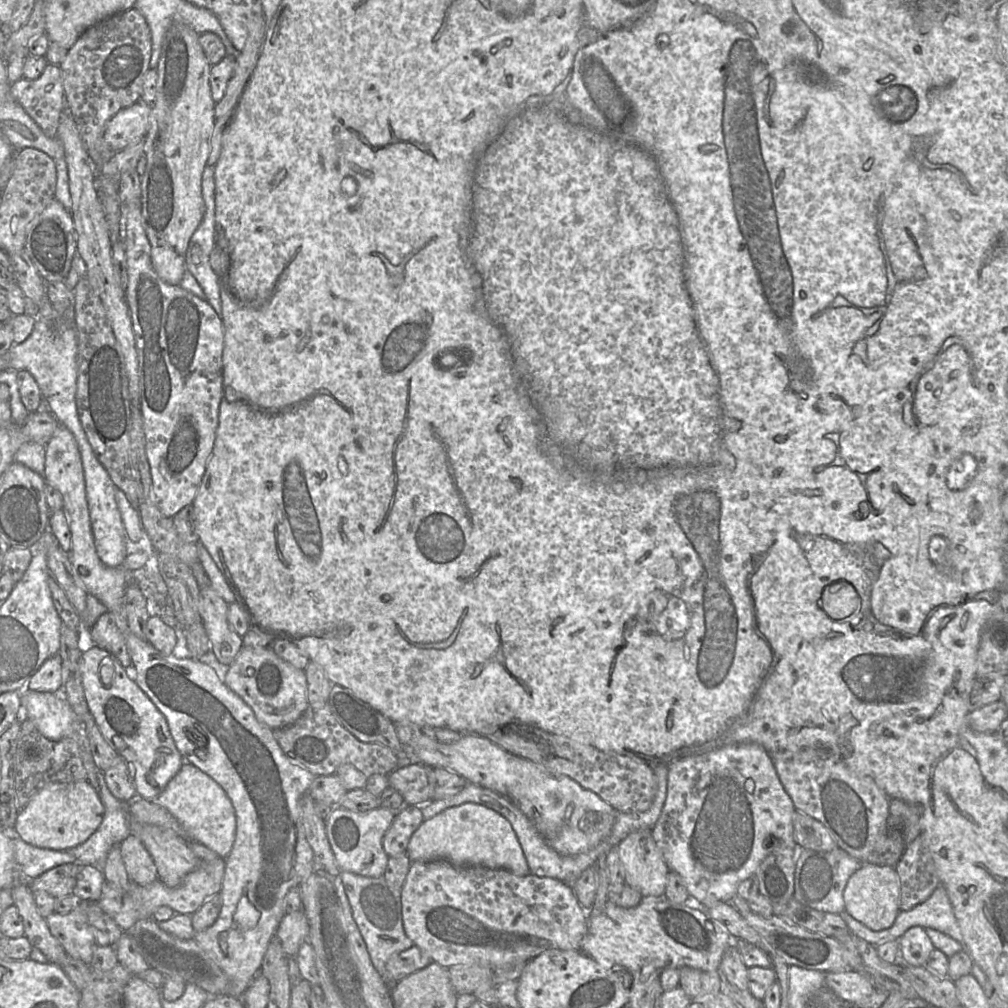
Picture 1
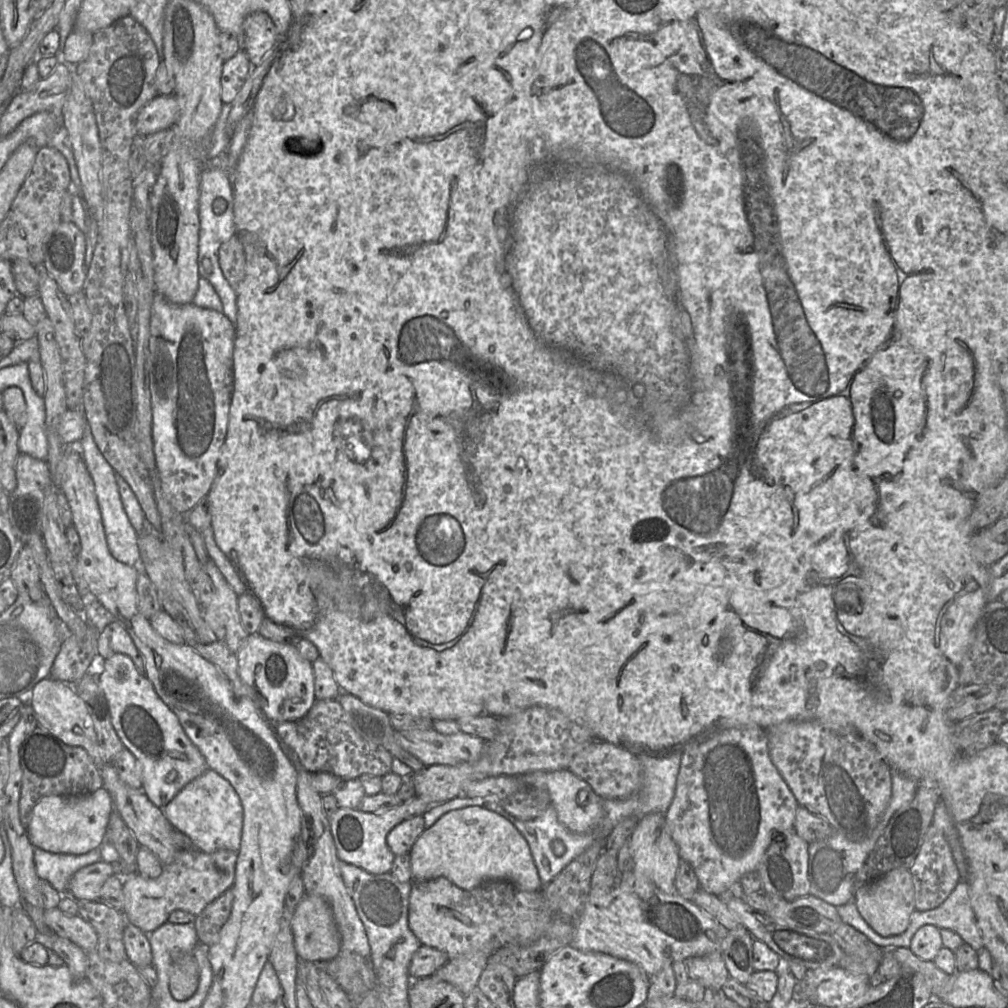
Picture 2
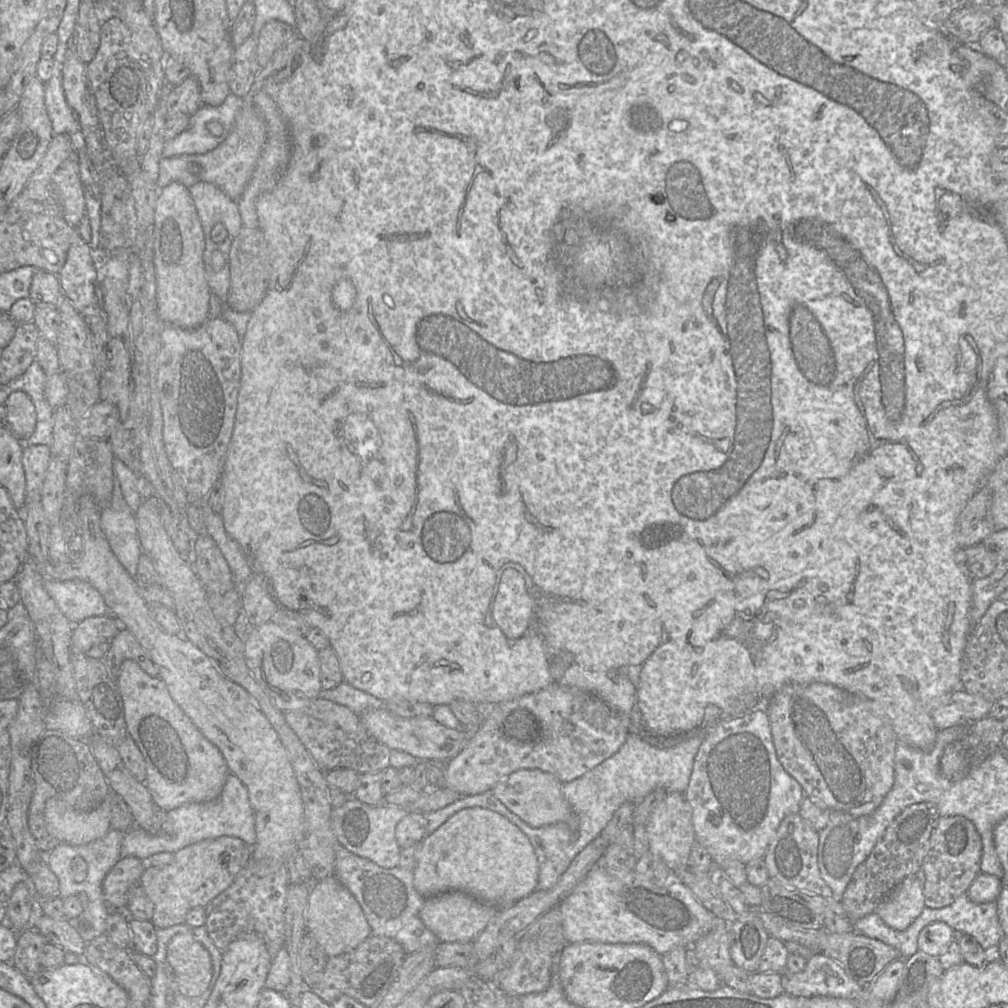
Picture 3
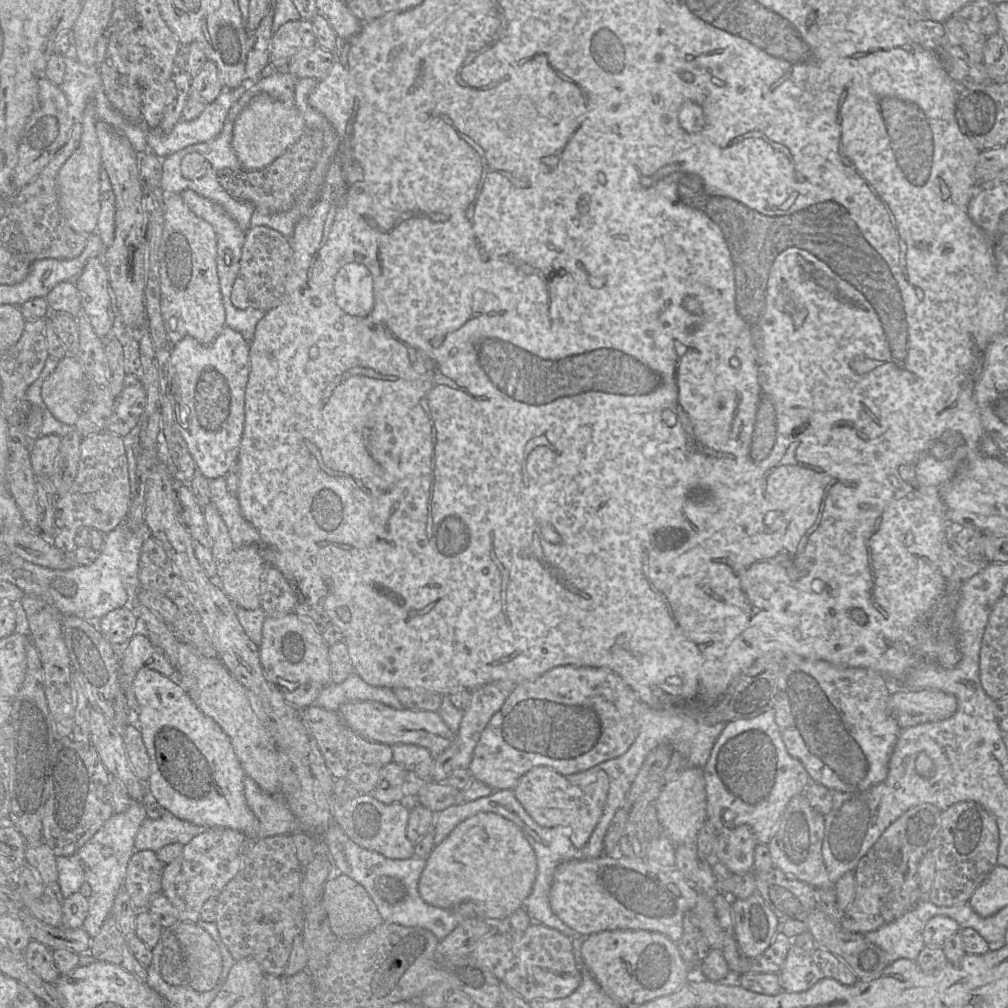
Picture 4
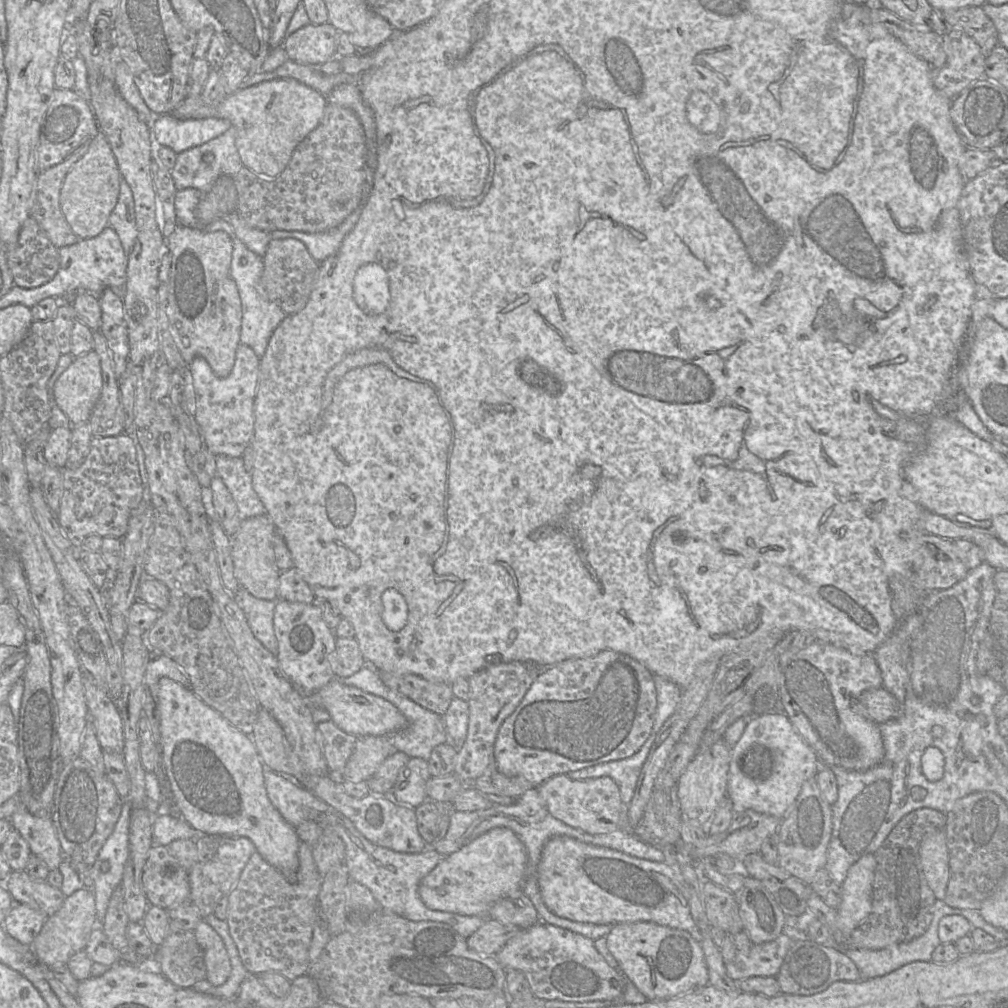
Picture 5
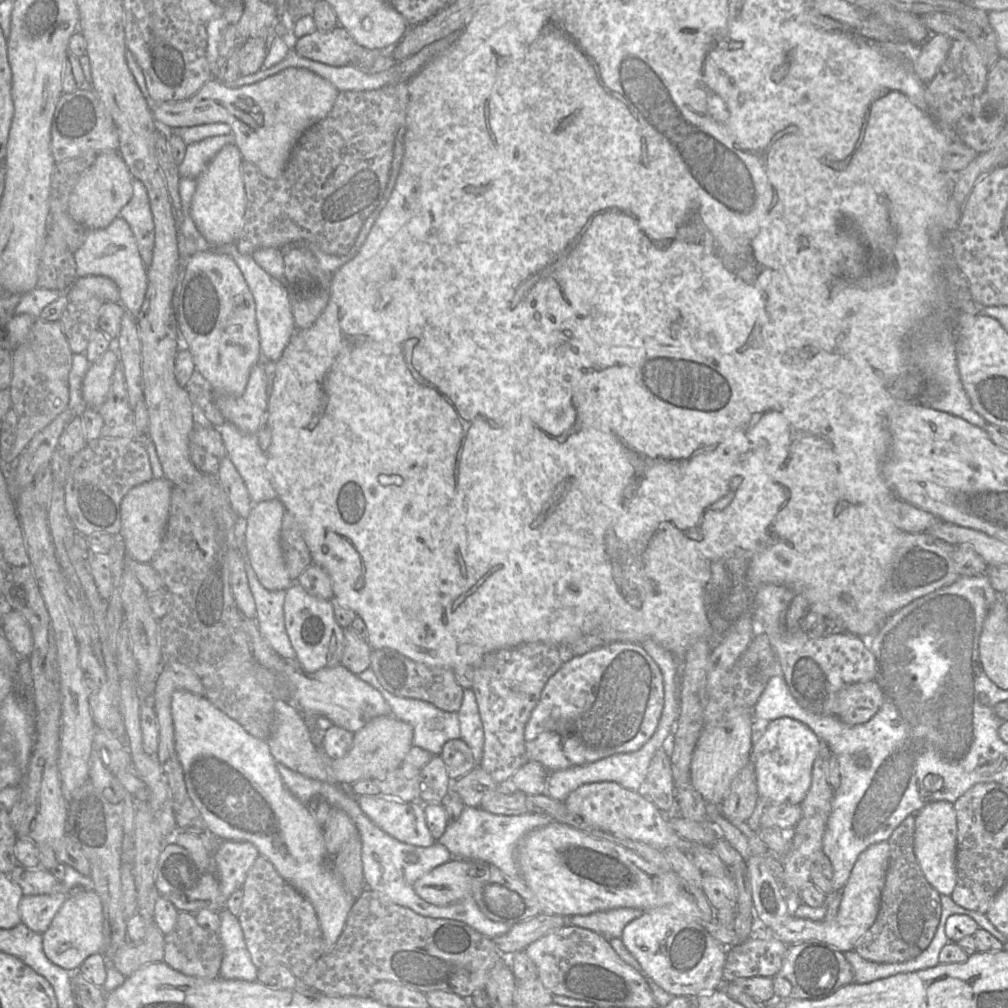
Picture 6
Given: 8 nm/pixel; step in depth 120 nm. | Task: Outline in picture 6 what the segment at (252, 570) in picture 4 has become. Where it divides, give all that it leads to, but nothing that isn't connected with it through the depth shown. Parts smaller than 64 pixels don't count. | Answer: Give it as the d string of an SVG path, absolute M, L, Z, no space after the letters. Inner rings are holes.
M278 498L252 504L247 517L245 547L249 562L261 585L270 591L287 590L291 578L280 545L280 532L285 507Z

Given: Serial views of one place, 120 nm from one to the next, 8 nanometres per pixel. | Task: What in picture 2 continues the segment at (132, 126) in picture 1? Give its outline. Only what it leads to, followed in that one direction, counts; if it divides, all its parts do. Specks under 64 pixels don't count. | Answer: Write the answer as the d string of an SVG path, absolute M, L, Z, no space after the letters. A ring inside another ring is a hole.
M158 95L146 104L136 118L138 136L148 136L172 127L180 115L180 105L174 95Z

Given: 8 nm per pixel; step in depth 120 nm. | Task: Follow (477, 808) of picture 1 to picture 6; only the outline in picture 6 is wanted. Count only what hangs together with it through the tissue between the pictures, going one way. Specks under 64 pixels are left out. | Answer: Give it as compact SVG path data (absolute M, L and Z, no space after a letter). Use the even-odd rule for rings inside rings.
M453 858L417 879L413 885L424 901L446 906L470 895L469 861Z

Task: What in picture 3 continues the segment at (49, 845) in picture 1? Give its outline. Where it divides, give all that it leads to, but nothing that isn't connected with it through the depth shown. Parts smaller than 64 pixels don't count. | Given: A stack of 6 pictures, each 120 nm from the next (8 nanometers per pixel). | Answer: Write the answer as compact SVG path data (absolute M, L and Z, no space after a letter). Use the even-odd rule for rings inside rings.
M112 794L91 811L77 811L51 798L45 804L44 816L49 834L61 843L84 845L102 838L111 829Z

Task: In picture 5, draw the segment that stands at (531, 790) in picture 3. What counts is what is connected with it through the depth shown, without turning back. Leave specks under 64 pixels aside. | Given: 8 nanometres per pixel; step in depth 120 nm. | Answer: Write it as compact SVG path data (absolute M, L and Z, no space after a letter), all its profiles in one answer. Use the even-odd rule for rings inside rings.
M560 774L540 784L538 791L550 814L571 827L592 835L606 834L620 828L630 830L628 805L623 803L618 785L611 777L575 780Z

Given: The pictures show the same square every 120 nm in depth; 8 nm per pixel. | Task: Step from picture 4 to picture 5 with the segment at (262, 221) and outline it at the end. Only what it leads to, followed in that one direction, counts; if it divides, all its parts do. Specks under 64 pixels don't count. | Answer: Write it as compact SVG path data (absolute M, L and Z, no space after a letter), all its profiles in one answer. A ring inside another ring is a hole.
M359 211L348 216L338 226L318 233L302 231L275 230L269 233L272 239L294 238L301 241L307 248L311 257L318 263L323 262L334 254L341 246L345 237L357 223Z

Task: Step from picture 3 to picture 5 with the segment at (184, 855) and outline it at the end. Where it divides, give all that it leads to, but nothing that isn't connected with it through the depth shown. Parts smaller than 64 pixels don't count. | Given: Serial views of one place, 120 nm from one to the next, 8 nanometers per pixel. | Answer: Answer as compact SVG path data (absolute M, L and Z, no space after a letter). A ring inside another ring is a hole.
M200 834L200 837L194 840L198 857L188 871L189 902L197 907L200 916L204 919L213 912L217 902L232 891L250 857L256 852L256 848L247 837Z

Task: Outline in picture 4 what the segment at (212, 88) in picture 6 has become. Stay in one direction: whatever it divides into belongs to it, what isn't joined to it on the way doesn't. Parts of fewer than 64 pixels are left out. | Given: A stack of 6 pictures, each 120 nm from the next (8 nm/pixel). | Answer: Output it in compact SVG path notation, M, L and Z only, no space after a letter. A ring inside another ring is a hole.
M265 92L255 94L236 117L233 125L232 148L243 168L264 168L285 153L302 136L305 120L294 104L284 104Z

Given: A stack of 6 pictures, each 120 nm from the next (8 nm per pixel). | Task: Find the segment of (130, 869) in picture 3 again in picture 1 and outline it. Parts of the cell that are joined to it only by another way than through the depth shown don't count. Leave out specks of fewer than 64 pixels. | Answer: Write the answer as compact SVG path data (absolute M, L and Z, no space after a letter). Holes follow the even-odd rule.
M78 863L56 866L40 876L29 880L29 885L33 892L44 890L54 898L72 896L81 865L89 864Z

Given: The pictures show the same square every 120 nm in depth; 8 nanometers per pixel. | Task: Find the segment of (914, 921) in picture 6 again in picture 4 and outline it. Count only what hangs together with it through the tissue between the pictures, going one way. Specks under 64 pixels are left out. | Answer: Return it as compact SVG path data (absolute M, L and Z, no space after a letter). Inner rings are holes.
M929 803L909 809L884 831L872 849L861 859L855 868L855 898L841 921L845 930L864 935L900 919L920 902L923 895L919 887L918 865L933 847L941 823L941 813L939 808Z

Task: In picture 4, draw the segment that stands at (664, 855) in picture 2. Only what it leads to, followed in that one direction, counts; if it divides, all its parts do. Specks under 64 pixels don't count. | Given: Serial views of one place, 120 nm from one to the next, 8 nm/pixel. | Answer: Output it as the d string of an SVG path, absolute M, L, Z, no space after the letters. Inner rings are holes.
M687 766L671 782L664 785L654 803L661 828L674 845L693 844L707 819L707 798L702 768Z

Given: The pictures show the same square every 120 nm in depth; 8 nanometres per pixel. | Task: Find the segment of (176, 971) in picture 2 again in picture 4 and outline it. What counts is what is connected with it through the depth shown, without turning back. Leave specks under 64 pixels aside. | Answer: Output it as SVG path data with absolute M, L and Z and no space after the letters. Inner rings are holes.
M177 922L169 927L180 943L187 966L187 985L196 991L210 991L223 967L218 945L212 936L193 922Z

